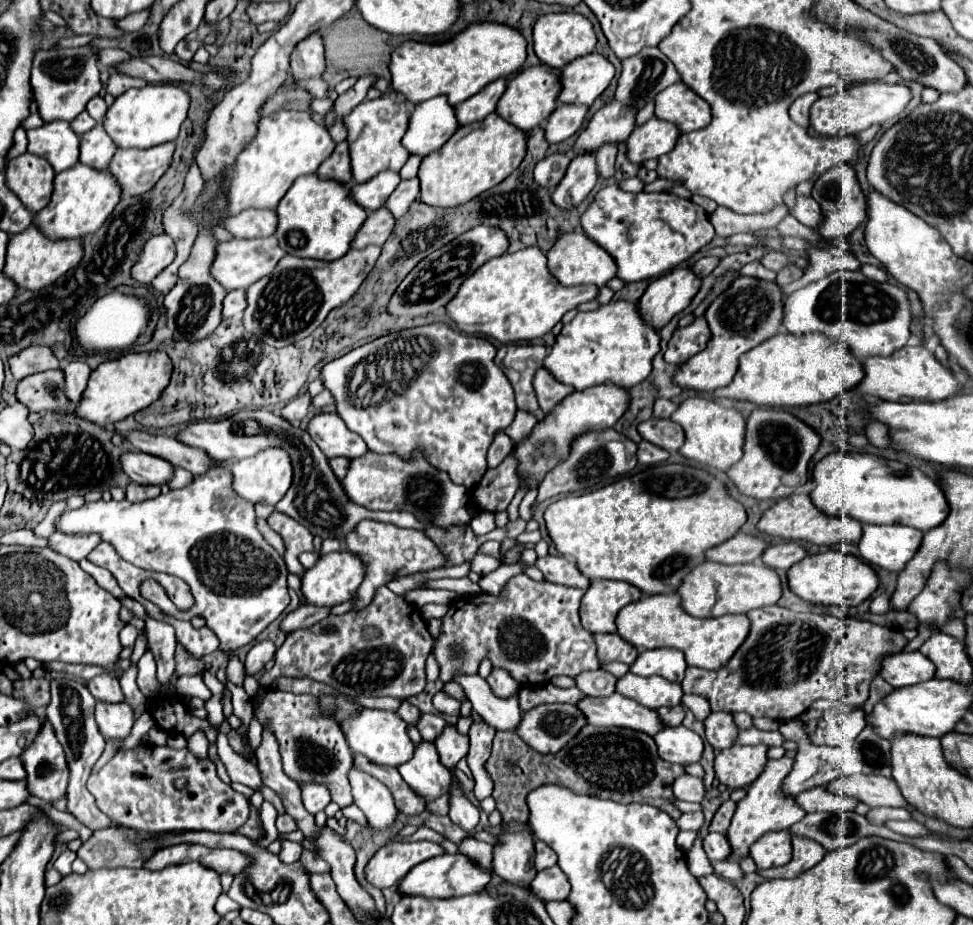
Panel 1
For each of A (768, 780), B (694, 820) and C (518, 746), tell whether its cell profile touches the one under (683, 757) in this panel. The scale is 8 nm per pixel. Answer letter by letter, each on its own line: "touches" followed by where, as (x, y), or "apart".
A: apart
B: apart
C: touches (661, 757)

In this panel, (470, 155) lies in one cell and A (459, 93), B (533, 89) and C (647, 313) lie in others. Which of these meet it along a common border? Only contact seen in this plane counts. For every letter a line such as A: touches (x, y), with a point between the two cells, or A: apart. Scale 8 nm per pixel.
A: apart
B: touches (510, 123)
C: apart

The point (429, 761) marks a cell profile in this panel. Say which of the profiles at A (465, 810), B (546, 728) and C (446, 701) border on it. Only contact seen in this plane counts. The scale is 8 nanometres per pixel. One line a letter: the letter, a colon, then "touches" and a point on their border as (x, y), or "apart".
A: touches (450, 785)
B: apart
C: apart

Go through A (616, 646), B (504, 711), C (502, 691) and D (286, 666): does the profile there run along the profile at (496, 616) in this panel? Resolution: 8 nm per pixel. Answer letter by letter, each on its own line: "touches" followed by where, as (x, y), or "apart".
A: touches (595, 650)
B: touches (465, 675)
C: touches (509, 674)
D: touches (431, 647)

